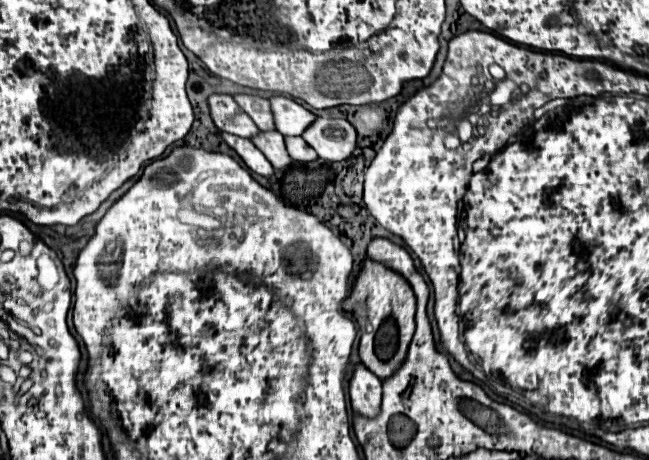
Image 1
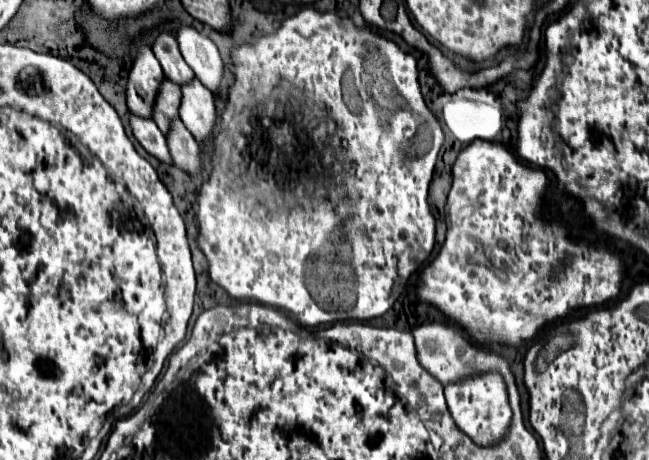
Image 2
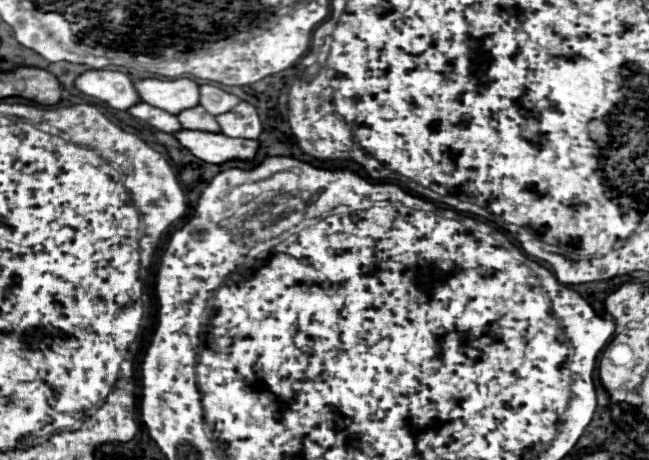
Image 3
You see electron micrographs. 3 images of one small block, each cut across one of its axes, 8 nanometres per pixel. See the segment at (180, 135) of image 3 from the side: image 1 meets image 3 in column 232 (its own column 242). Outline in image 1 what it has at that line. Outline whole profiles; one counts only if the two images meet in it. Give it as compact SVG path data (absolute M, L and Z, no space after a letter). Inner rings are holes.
M222 132L222 138L226 140L226 144L244 160L244 164L260 174L260 176L266 176L266 178L272 178L274 176L274 166L266 160L266 156L252 144L252 140L244 140L240 136L228 136Z

